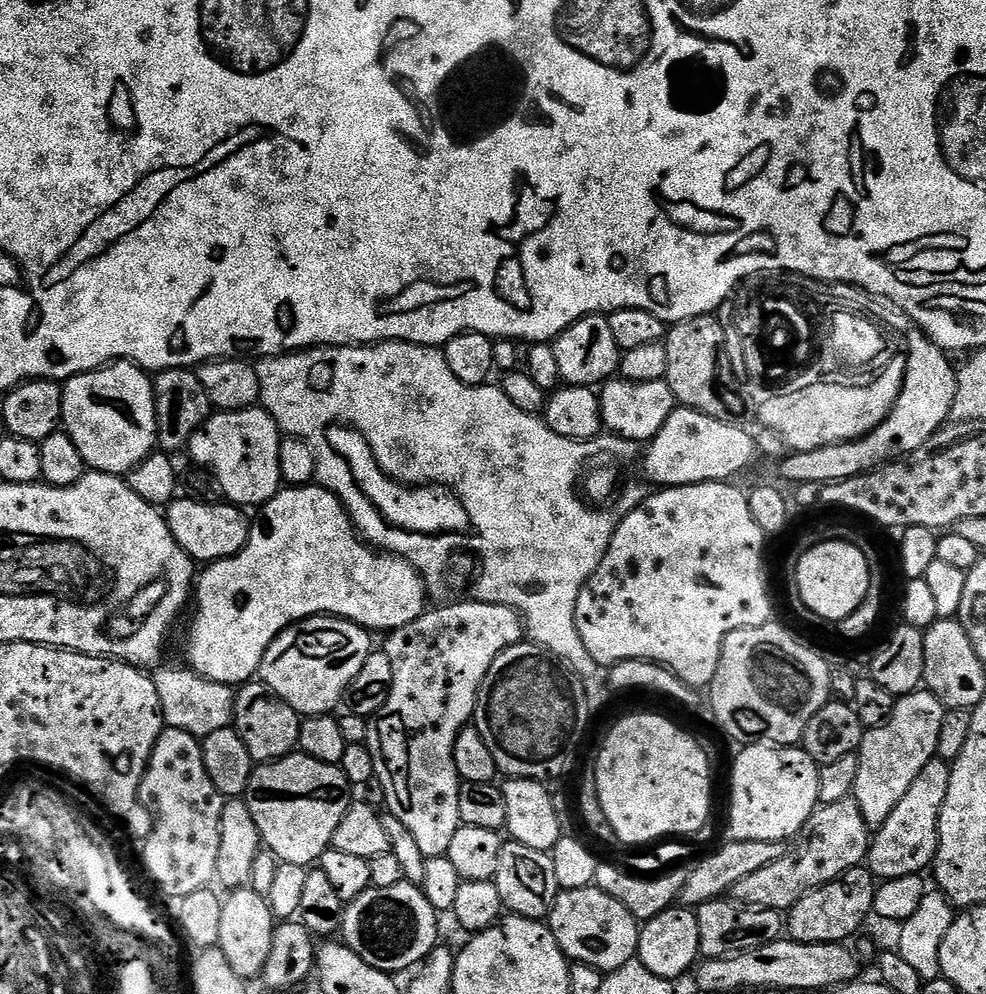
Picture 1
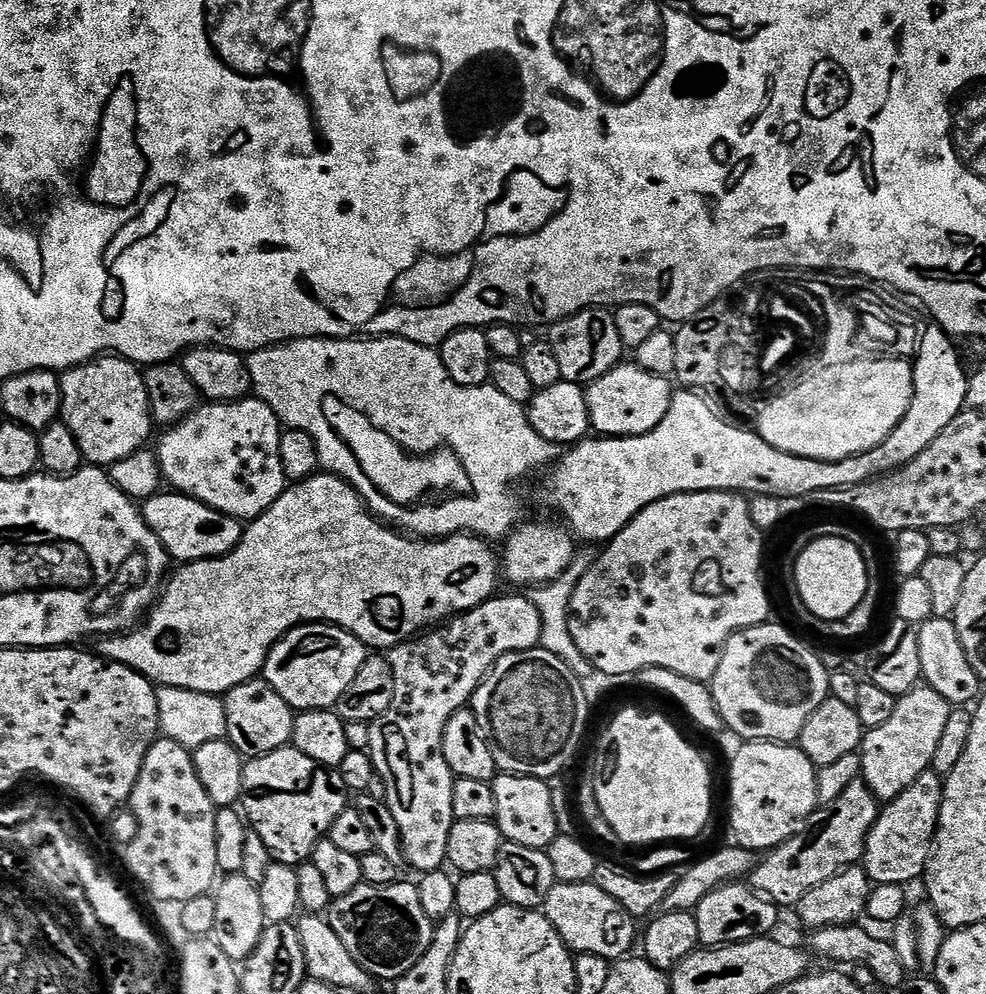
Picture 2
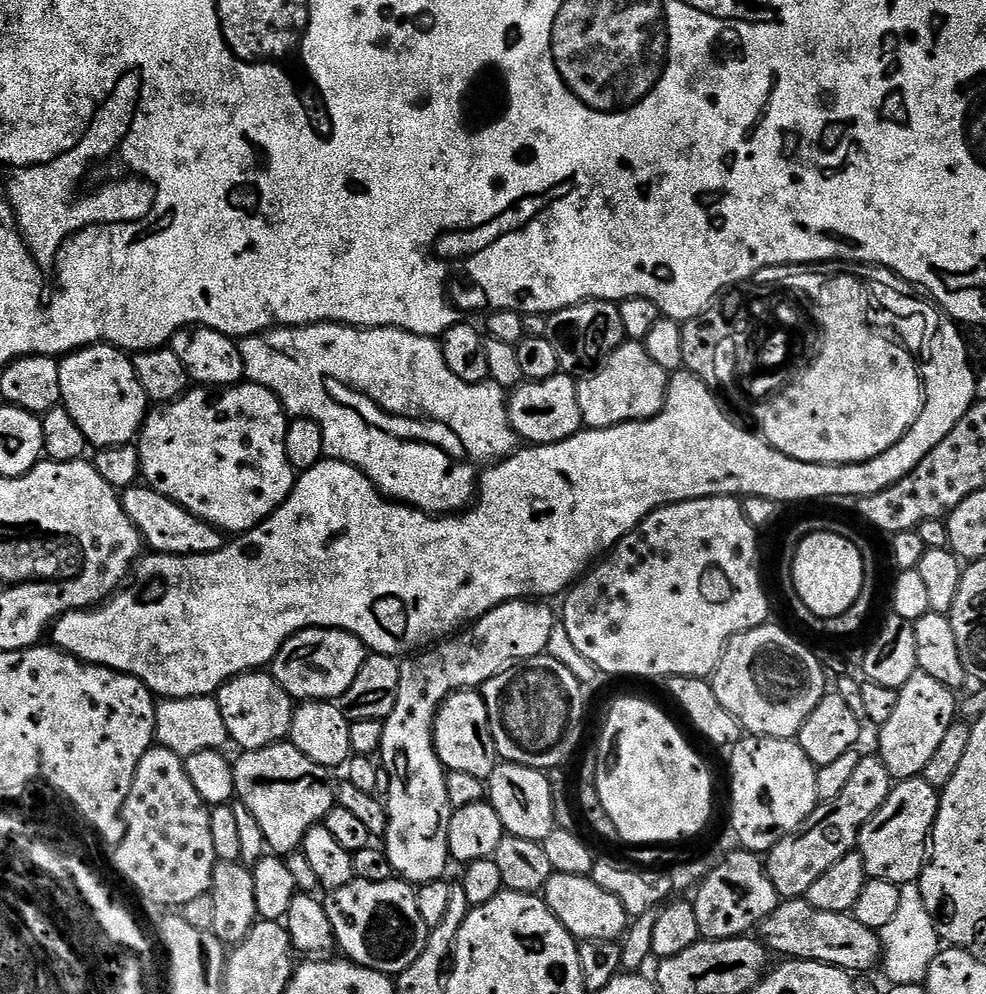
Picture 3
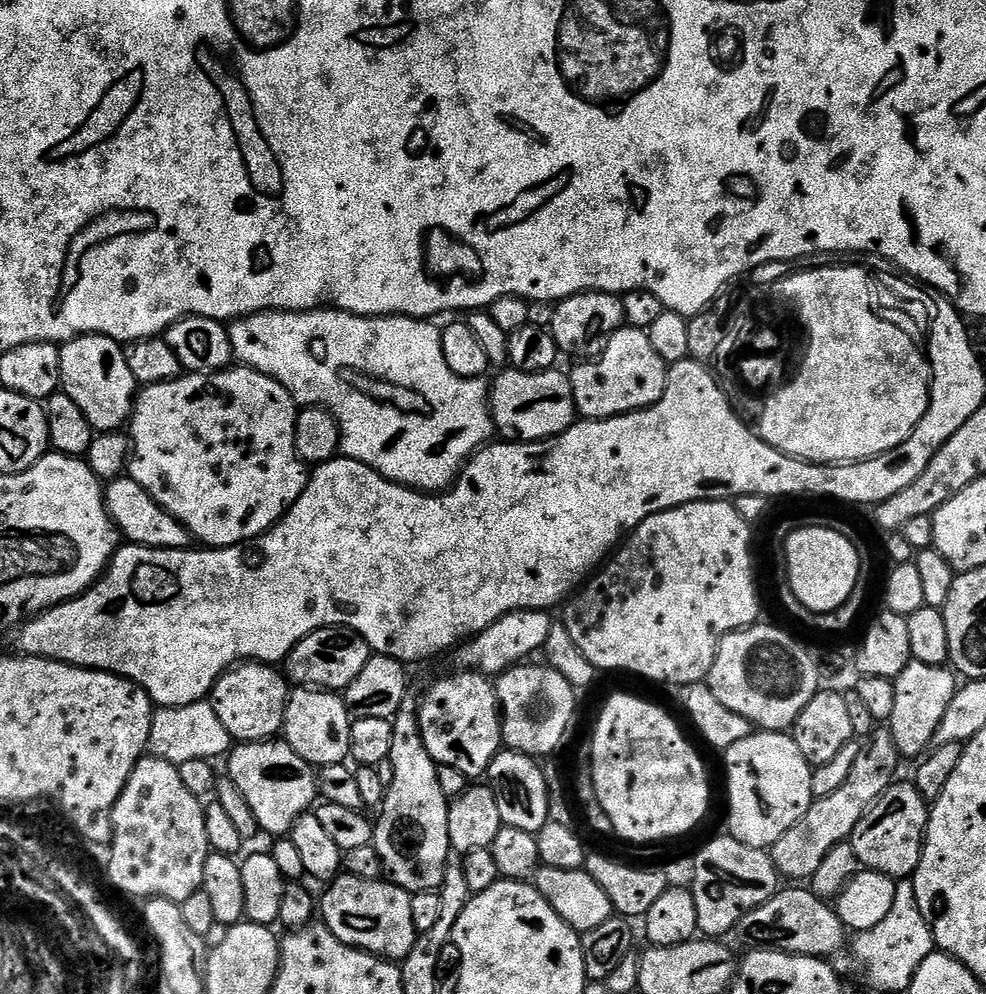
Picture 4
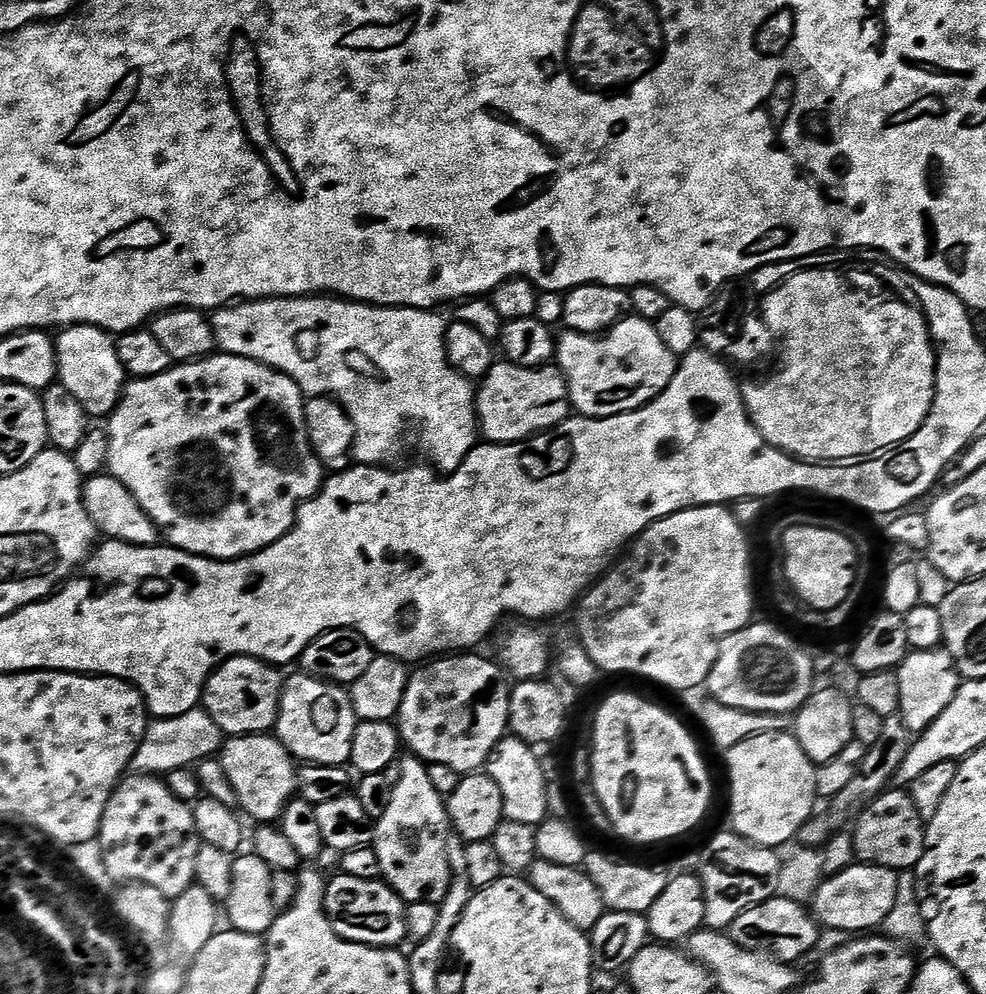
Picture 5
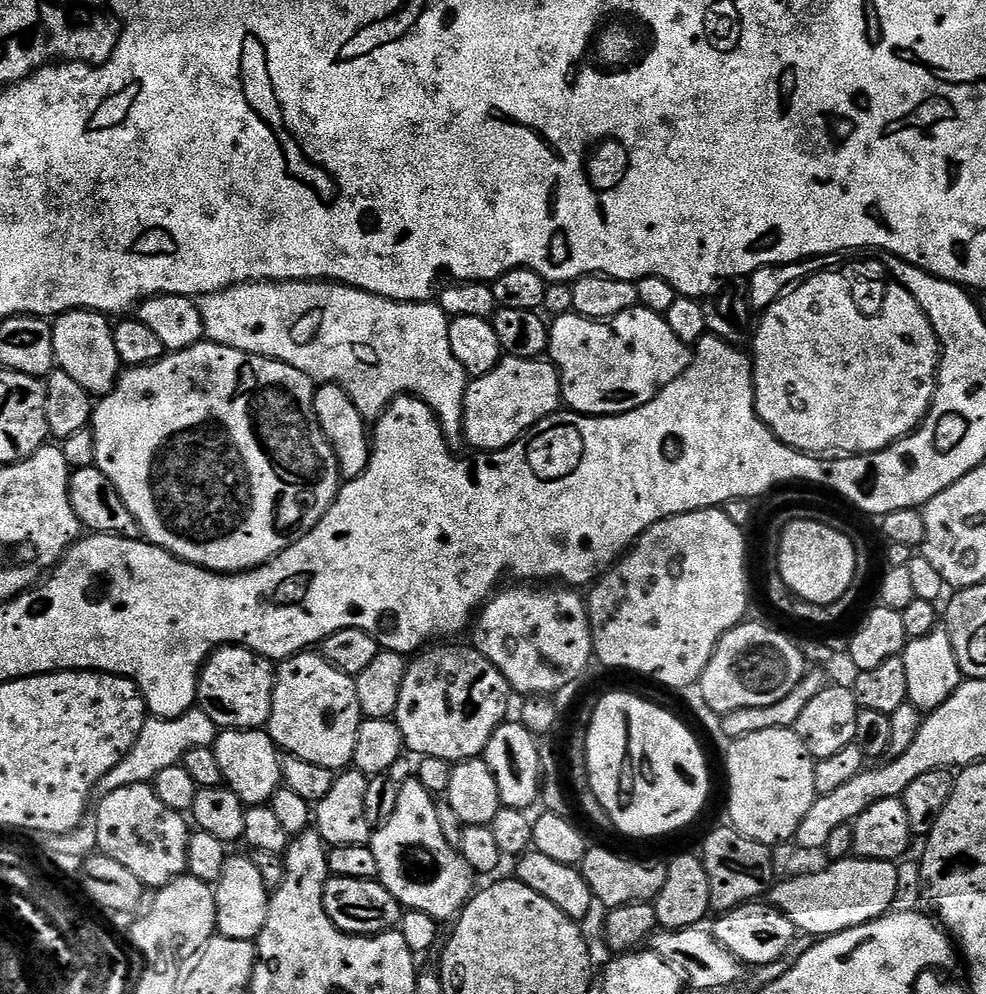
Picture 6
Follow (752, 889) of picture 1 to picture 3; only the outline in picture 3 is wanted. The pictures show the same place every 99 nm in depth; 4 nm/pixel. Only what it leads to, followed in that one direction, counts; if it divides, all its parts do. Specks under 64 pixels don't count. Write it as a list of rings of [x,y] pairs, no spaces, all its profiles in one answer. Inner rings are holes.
[[[861,755],[858,766],[845,786],[838,793],[838,798],[830,798],[817,803],[816,809],[790,834],[786,834],[766,854],[766,867],[770,882],[774,882],[774,890],[784,900],[799,900],[807,897],[810,886],[814,886],[817,878],[822,878],[838,858],[846,858],[846,854],[857,851],[860,842],[860,831],[874,814],[878,814],[878,806],[886,802],[893,786],[892,775],[886,770],[879,755]]]

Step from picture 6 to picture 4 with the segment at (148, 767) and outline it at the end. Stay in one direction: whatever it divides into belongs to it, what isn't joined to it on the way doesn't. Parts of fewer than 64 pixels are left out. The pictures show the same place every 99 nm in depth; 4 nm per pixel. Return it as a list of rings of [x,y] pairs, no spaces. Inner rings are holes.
[[[207,699],[199,700],[190,706],[157,707],[152,713],[148,752],[166,762],[179,766],[182,762],[195,760],[215,761],[216,756],[227,757],[233,747],[231,734],[226,730],[226,726],[222,726],[218,714],[214,714],[214,706]]]

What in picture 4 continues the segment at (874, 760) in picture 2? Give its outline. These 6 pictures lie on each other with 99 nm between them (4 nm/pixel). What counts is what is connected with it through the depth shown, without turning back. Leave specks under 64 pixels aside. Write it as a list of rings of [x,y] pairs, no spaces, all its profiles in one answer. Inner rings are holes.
[[[911,660],[906,670],[902,670],[902,674],[896,676],[894,714],[886,721],[886,724],[901,757],[920,758],[933,747],[938,726],[942,718],[946,718],[946,710],[952,699],[956,697],[958,691],[956,680],[958,681],[957,673],[951,667],[943,664],[926,666],[926,662],[917,660]]]

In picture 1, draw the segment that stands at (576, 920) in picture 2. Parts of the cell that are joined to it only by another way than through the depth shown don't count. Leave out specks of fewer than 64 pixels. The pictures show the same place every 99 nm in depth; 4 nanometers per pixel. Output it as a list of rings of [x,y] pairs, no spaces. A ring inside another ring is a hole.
[[[579,888],[578,890],[563,890],[557,895],[551,912],[546,917],[546,923],[552,929],[558,946],[564,951],[569,961],[586,966],[594,966],[602,973],[617,972],[626,962],[637,959],[636,951],[640,941],[641,925],[632,917],[630,910],[618,902],[618,898],[610,898],[601,888]]]

